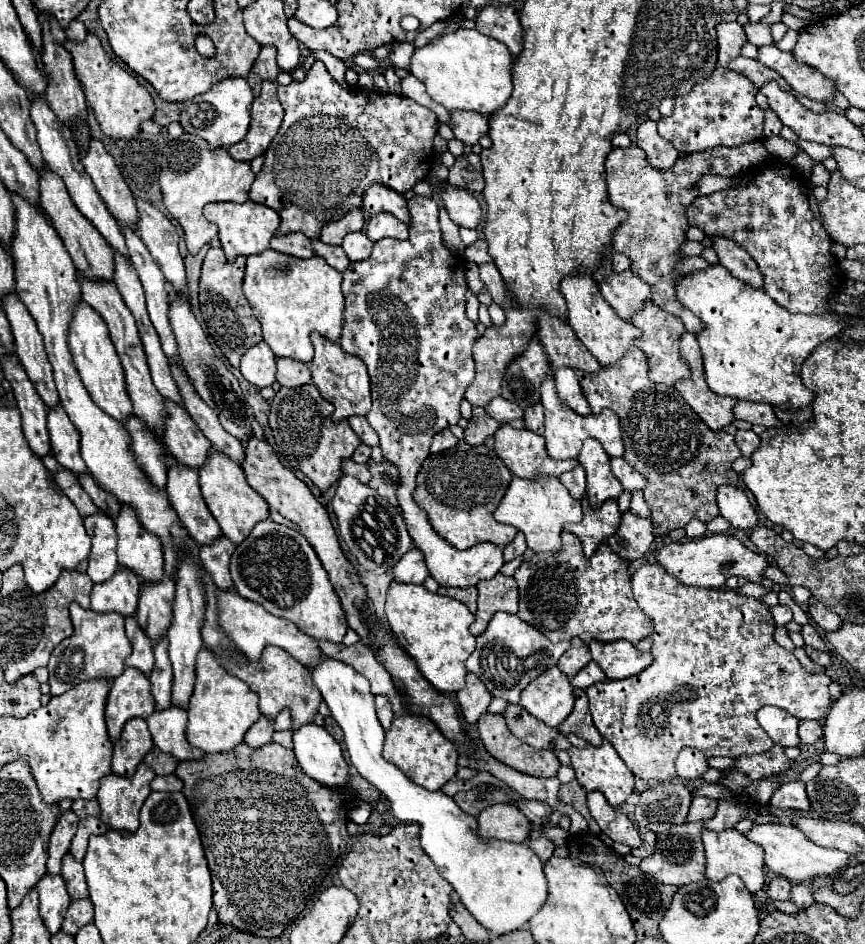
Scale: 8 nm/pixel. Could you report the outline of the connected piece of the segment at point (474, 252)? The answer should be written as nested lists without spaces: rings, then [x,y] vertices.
[[[478,238],[474,244],[470,244],[468,248],[468,260],[470,262],[476,262],[476,264],[484,264],[484,262],[492,262],[490,254],[488,254],[488,248],[486,248],[486,240],[484,238]]]

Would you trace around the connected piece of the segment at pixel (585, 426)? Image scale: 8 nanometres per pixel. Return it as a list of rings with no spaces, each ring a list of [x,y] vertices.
[[[546,378],[542,382],[542,406],[544,406],[544,438],[546,438],[546,450],[550,454],[552,460],[568,460],[568,458],[576,458],[582,442],[586,438],[596,438],[602,448],[606,450],[608,456],[622,456],[624,454],[624,444],[622,444],[622,430],[620,430],[620,422],[618,416],[610,410],[604,410],[600,414],[590,414],[590,416],[580,416],[576,412],[572,412],[556,394],[554,388],[554,378]]]

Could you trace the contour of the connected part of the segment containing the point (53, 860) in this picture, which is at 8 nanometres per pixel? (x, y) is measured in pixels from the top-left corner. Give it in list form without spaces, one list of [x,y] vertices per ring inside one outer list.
[[[66,812],[52,830],[50,844],[48,844],[48,874],[60,874],[62,856],[68,854],[70,842],[76,834],[78,816],[74,812]]]

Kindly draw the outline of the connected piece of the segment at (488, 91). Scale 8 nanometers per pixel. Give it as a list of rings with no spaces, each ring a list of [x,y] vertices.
[[[460,28],[428,46],[416,48],[410,60],[410,74],[416,76],[426,86],[430,98],[444,108],[490,116],[490,112],[506,104],[512,94],[512,62],[514,58],[502,42],[480,34],[476,28]]]

